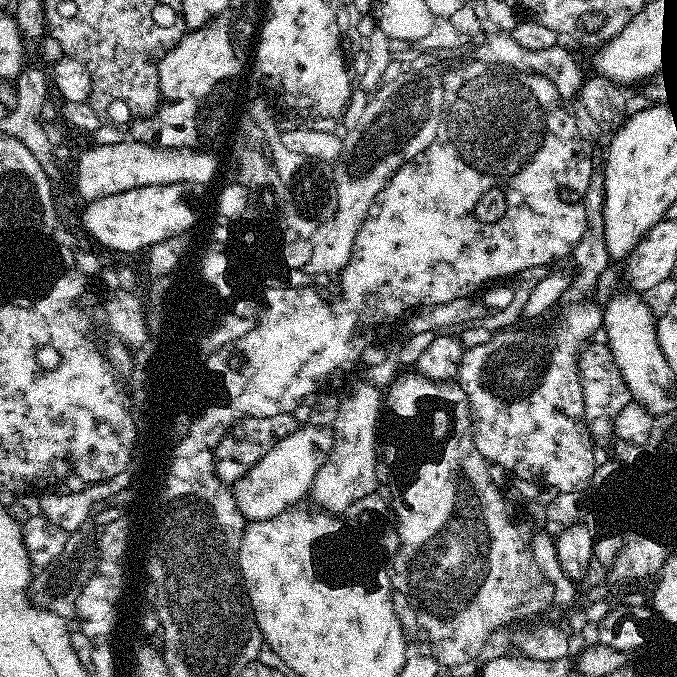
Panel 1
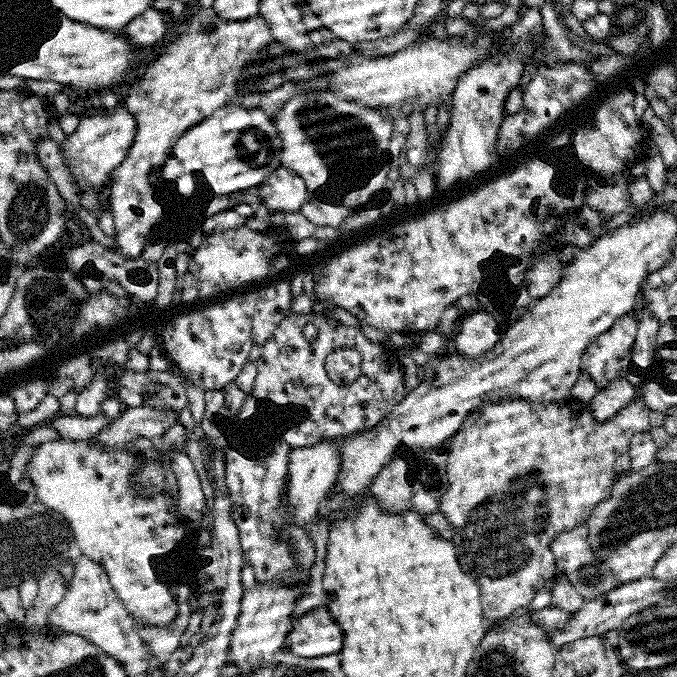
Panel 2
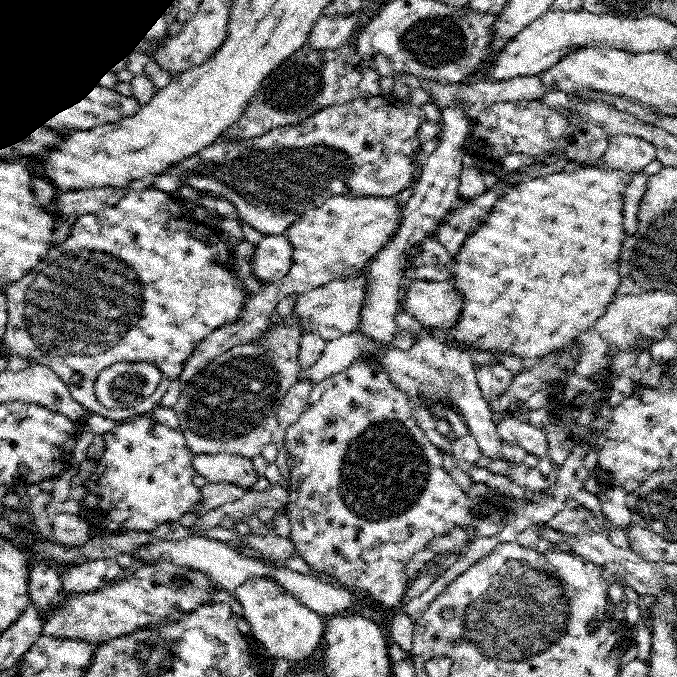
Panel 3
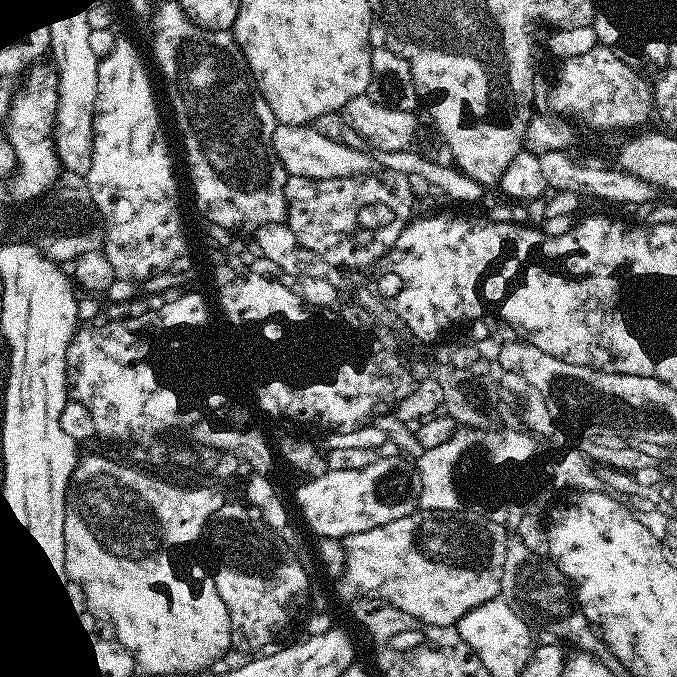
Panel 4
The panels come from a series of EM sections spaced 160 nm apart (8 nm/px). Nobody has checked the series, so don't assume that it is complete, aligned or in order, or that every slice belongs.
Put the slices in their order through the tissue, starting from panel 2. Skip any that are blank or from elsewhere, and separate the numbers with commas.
2, 4, 1, 3

